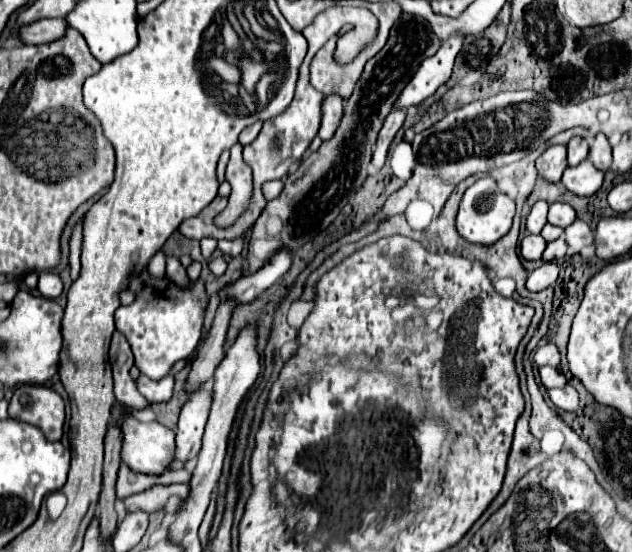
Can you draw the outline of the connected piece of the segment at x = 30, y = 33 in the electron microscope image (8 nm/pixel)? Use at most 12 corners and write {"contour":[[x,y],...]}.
{"contour":[[63,18],[37,20],[17,30],[21,44],[43,44],[65,32]]}

